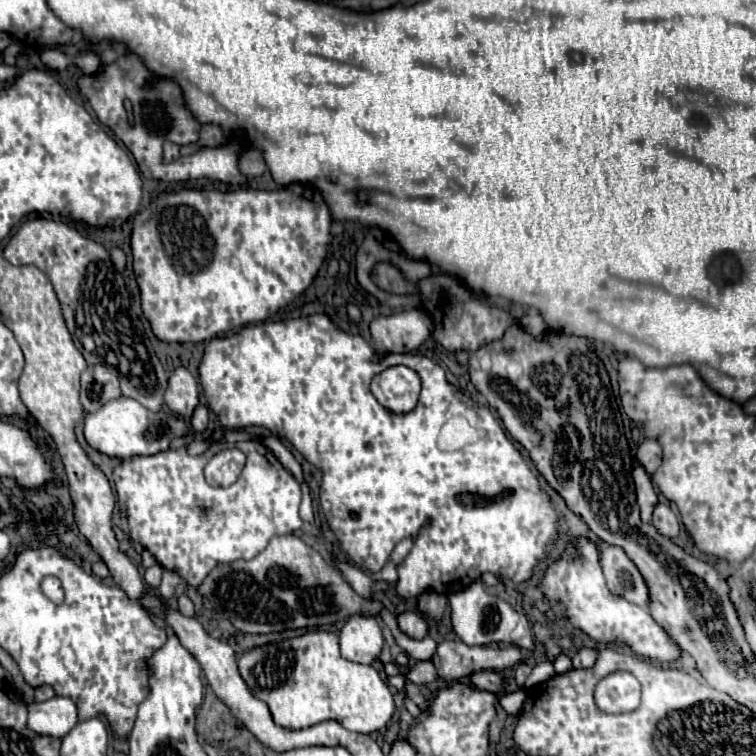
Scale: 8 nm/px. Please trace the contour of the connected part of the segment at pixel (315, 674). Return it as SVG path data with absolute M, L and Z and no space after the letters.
M316 629L308 631L304 636L284 640L278 644L266 644L254 650L248 650L238 660L240 674L252 694L260 700L264 700L272 712L272 718L278 726L288 730L302 730L312 724L324 722L324 720L336 720L346 730L370 734L376 730L382 730L388 726L392 714L394 714L394 696L388 688L386 678L380 676L380 672L374 666L364 666L356 662L348 662L340 654L338 634L333 631Z

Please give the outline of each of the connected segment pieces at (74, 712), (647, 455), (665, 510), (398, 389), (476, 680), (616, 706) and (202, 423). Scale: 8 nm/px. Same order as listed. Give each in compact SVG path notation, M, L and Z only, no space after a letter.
M54 696L28 706L28 728L38 734L64 738L78 722L78 708L72 698Z
M646 438L638 446L636 458L646 470L656 470L660 466L660 462L662 462L662 446L654 438Z
M658 504L654 510L654 526L666 538L676 538L680 534L680 522L668 504Z
M406 366L388 368L370 384L372 394L392 412L408 412L416 406L420 394L420 378Z
M494 670L472 672L472 674L470 674L470 682L472 682L478 690L488 690L488 692L498 692L498 690L504 686L504 680L502 680L500 674L494 672Z
M610 674L596 686L596 704L608 714L630 712L638 704L640 684L630 674Z
M206 406L196 408L196 414L192 414L190 424L196 432L206 432L206 428L208 428L208 410L206 410Z

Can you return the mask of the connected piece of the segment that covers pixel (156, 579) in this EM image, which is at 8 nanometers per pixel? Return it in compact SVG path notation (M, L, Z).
M152 566L152 568L146 568L146 574L144 574L144 580L148 586L152 588L158 588L160 586L160 576L162 576L162 566Z

